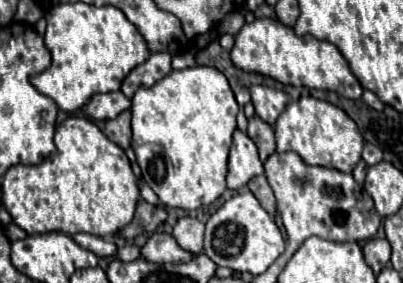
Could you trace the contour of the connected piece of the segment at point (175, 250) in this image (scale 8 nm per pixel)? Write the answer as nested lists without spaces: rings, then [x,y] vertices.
[[[153,233],[149,241],[141,249],[143,259],[151,263],[187,263],[195,259],[195,253],[183,251],[173,235],[167,233]]]

